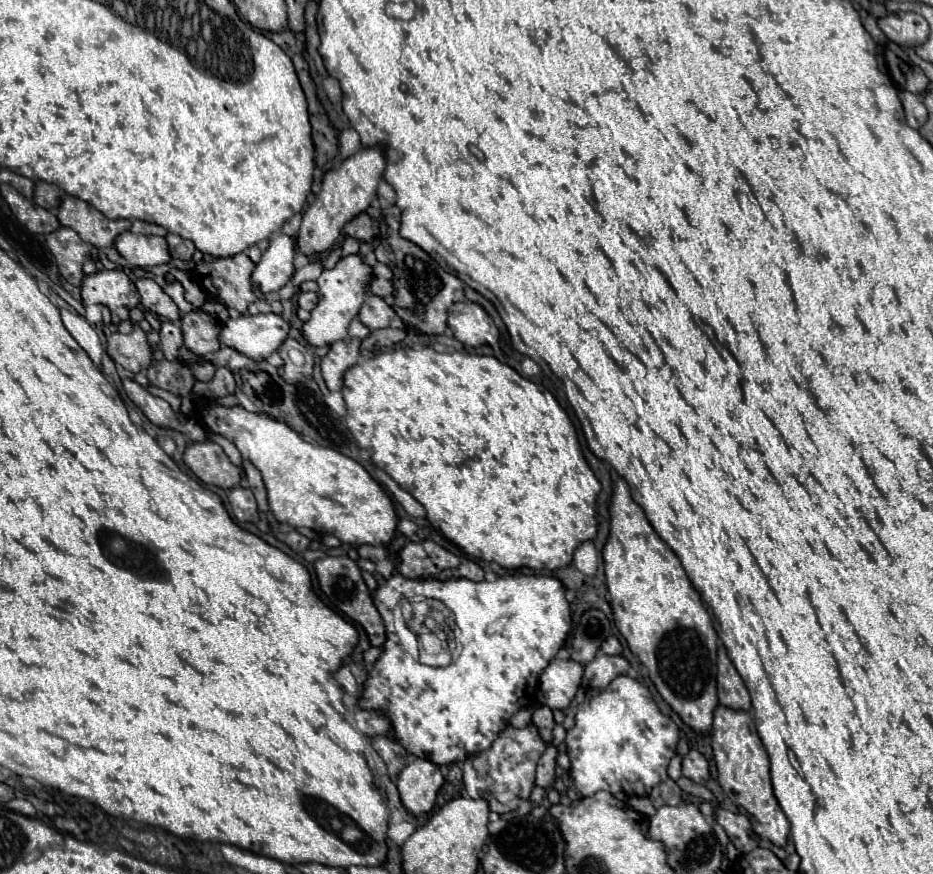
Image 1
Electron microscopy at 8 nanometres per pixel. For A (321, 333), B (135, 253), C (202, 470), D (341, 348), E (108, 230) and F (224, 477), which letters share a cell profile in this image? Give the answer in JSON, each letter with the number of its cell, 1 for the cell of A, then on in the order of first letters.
{"A":1,"B":2,"C":3,"D":4,"E":5,"F":3}

